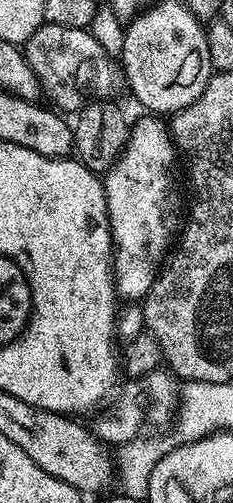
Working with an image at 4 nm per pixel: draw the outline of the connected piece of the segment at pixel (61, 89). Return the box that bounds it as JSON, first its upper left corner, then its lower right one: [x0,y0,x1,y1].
[25,23,117,113]

